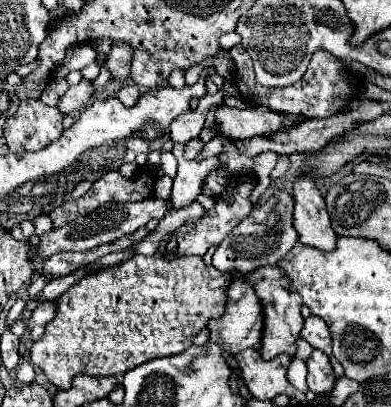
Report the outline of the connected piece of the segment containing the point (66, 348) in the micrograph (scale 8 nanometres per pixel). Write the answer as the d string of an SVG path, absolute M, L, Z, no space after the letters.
M160 254L156 256L134 256L118 266L112 266L112 268L104 268L92 276L86 276L82 278L74 288L70 288L68 292L64 292L60 298L58 298L58 316L46 326L46 334L42 338L38 338L32 348L30 348L30 360L32 360L32 366L34 368L40 368L48 382L54 384L58 390L68 390L72 386L72 378L78 376L78 374L88 374L88 376L116 376L120 378L124 372L148 362L148 360L154 360L154 358L162 358L162 356L174 356L174 354L180 354L184 352L186 348L192 346L196 334L206 326L206 320L208 318L218 318L222 316L222 310L224 310L224 300L226 300L226 286L230 286L232 282L232 276L230 272L220 272L216 270L214 266L206 266L204 260L200 256L180 256L180 258L174 258L174 260L166 260L162 258Z

